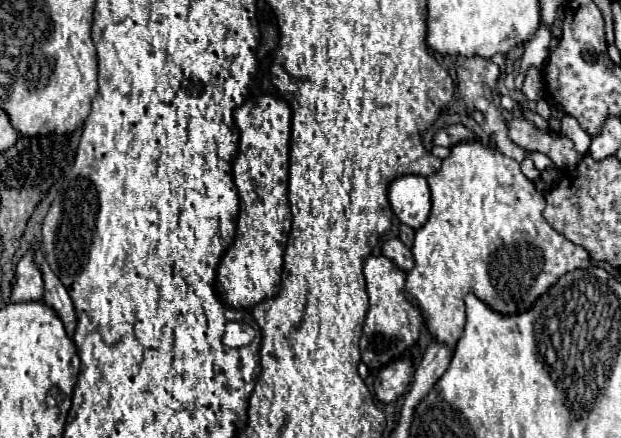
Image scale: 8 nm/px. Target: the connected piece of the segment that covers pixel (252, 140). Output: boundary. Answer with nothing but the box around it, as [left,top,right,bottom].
[216,95,292,309]

